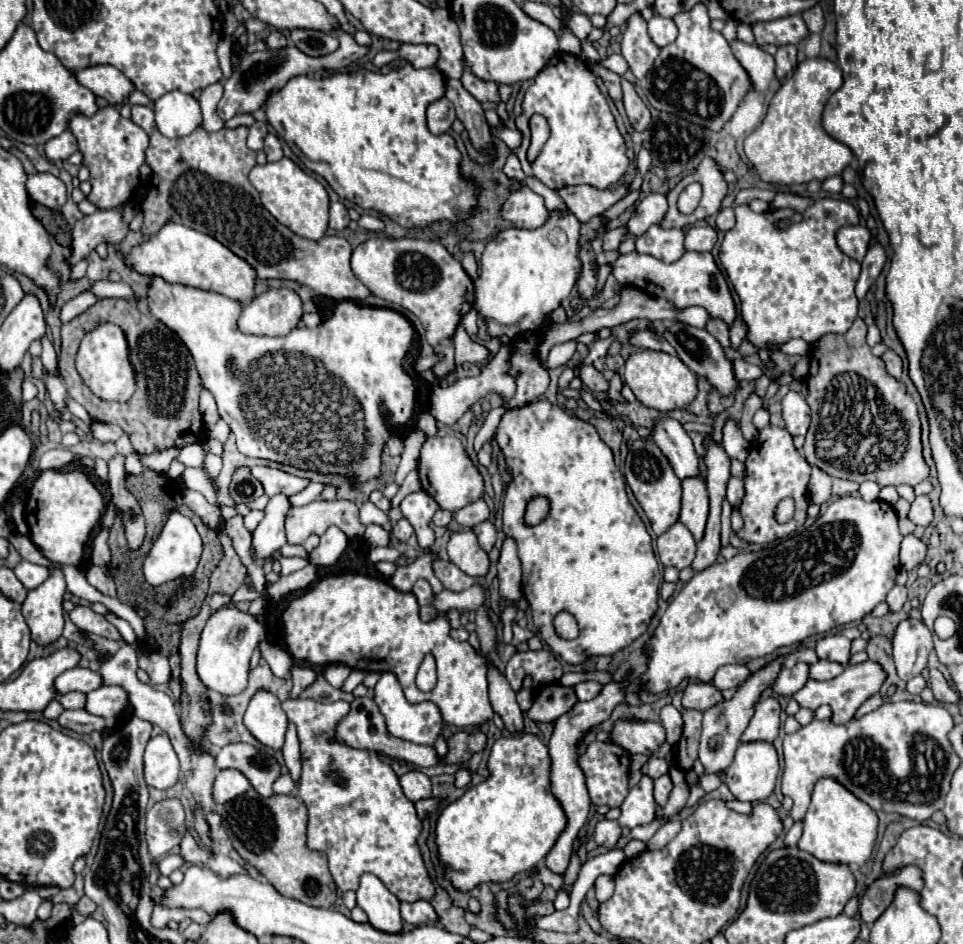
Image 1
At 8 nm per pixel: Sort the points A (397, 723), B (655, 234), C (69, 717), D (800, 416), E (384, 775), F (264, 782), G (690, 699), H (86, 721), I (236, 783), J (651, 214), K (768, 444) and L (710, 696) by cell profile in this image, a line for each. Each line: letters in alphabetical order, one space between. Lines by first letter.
A
B
C H
D
E
F
G L
I
J
K

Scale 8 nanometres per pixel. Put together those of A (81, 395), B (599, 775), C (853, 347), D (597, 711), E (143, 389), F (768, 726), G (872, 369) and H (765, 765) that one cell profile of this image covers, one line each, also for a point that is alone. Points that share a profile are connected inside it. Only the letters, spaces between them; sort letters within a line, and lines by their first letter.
A E
B
C G
D
F
H

